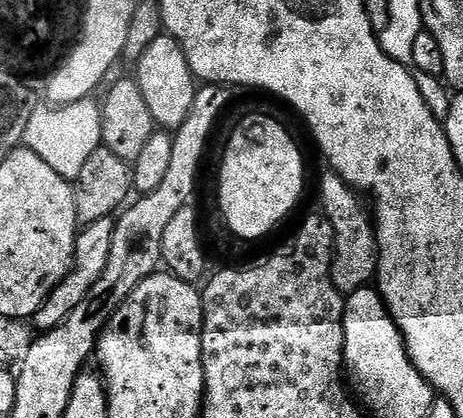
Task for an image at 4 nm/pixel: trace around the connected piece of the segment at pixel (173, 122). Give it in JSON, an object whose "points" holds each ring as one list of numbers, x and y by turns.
{"points":[[161,34,150,42,146,54,135,61,134,79,142,90,142,98,146,98,146,106,150,106,150,114,157,126,164,130,175,130,186,122,186,114,190,114,190,106,194,106,194,98,198,81,190,70,190,62,186,62,186,54,179,42,167,34]]}

